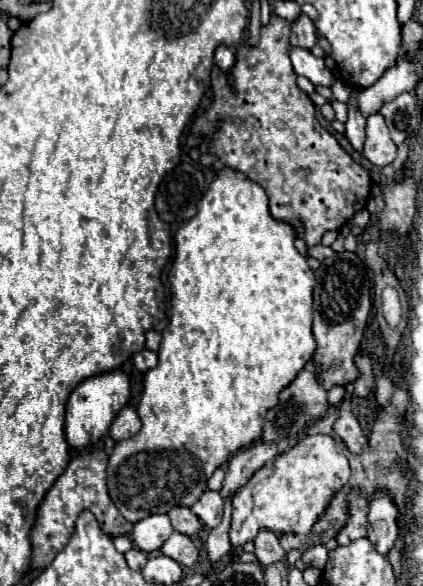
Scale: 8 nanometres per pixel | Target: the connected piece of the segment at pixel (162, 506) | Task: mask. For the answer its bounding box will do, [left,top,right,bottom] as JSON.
[107,167,315,523]

